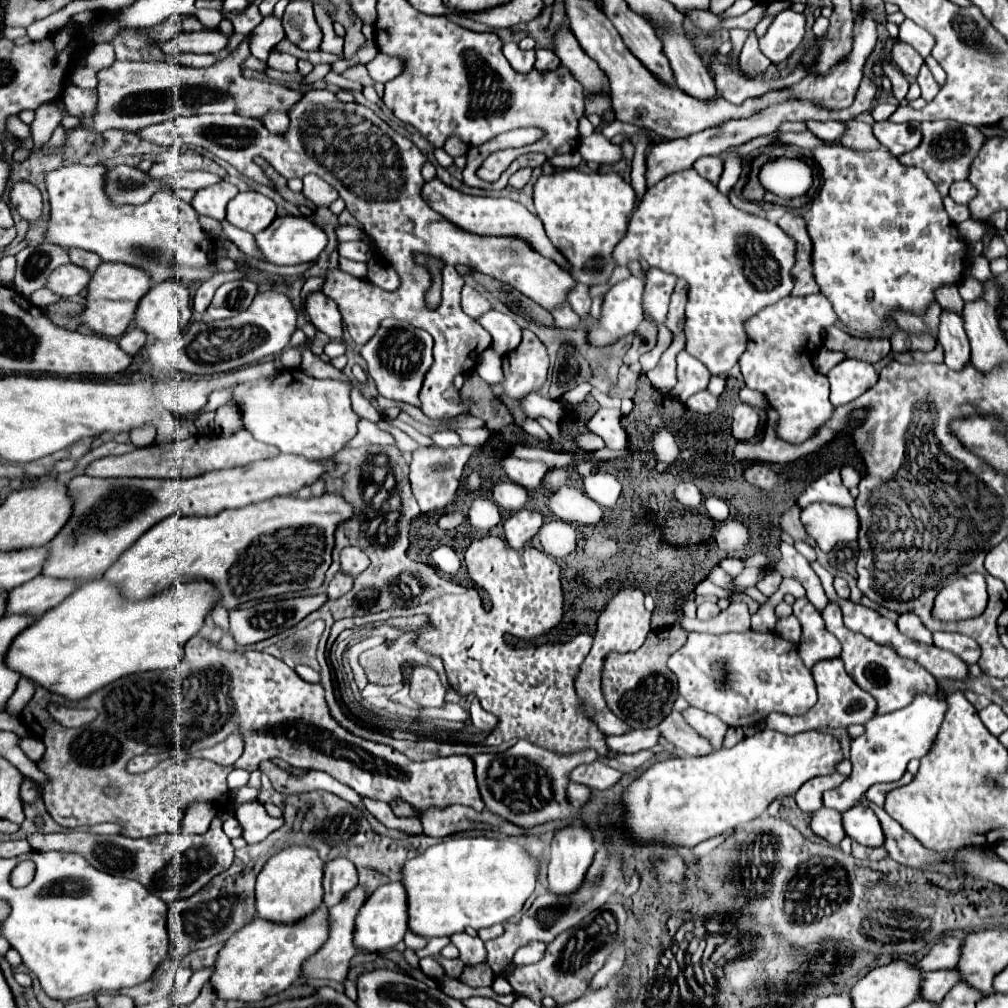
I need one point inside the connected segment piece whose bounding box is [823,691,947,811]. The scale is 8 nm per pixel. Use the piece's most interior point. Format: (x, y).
(880, 755)

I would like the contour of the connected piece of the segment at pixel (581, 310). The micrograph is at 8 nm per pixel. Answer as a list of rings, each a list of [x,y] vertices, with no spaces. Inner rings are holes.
[[[575,285],[569,293],[567,293],[567,303],[579,313],[581,319],[589,321],[589,307],[591,307],[591,299],[589,299],[589,289],[587,285]]]

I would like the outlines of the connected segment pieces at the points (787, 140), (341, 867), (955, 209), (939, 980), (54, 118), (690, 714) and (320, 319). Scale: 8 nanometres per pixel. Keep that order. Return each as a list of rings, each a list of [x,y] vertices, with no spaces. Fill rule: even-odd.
[[[803,131],[803,133],[779,133],[779,137],[775,137],[777,141],[773,143],[779,143],[779,145],[795,145],[795,147],[801,147],[805,151],[811,151],[813,147],[821,145],[823,141],[821,139],[815,139],[811,131]]]
[[[335,859],[325,865],[325,877],[323,877],[323,887],[325,887],[325,899],[323,903],[327,907],[337,905],[347,891],[351,891],[357,885],[357,869],[351,865],[347,859]]]
[[[945,197],[943,201],[945,201],[945,211],[947,211],[949,219],[951,219],[955,225],[969,219],[969,209],[967,209],[967,205],[957,205],[951,197]]]
[[[943,969],[943,971],[927,971],[923,985],[921,985],[921,995],[923,999],[929,999],[933,1003],[943,1001],[943,997],[959,983],[959,971],[957,969]]]
[[[55,103],[39,105],[39,109],[35,109],[35,121],[31,123],[31,135],[33,135],[35,147],[43,147],[49,141],[55,127],[61,125],[63,111],[65,109],[55,107]]]
[[[689,707],[689,709],[681,711],[681,715],[687,721],[687,725],[691,725],[703,739],[707,739],[711,743],[711,747],[715,751],[721,749],[727,725],[719,717],[709,715],[709,713],[705,713],[701,709],[695,709],[695,707]]]
[[[315,291],[307,297],[305,307],[307,307],[307,313],[311,315],[311,321],[317,327],[317,331],[325,333],[331,339],[343,337],[343,321],[341,321],[341,313],[339,313],[335,301],[331,301],[323,293]]]

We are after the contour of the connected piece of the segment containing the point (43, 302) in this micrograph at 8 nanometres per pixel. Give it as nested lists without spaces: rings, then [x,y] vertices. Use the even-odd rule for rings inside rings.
[[[41,289],[41,291],[35,291],[31,297],[29,297],[37,307],[47,307],[51,303],[57,303],[61,297],[49,289]]]

